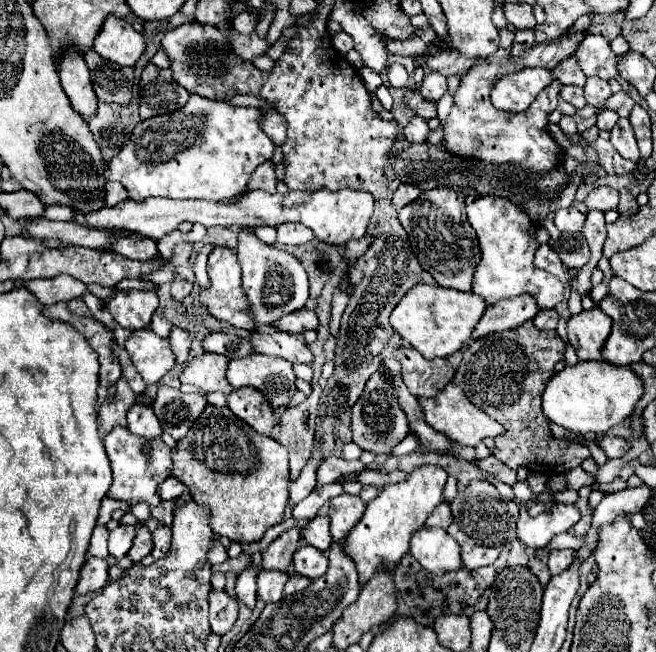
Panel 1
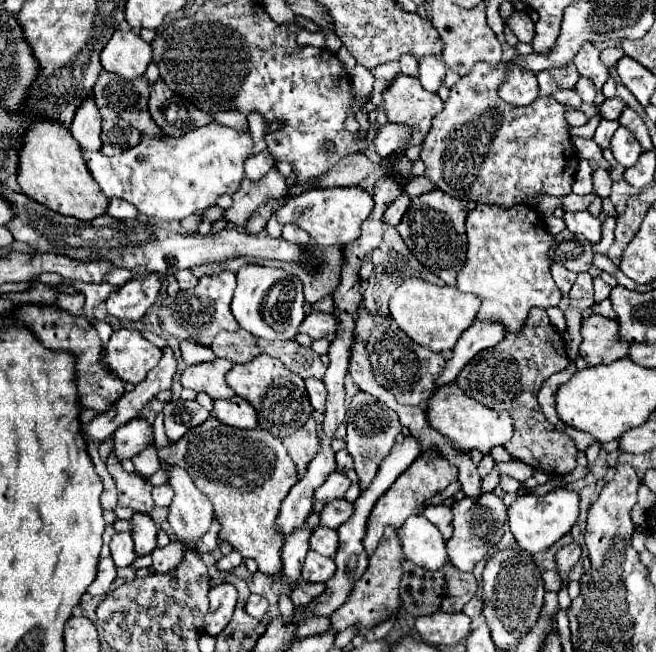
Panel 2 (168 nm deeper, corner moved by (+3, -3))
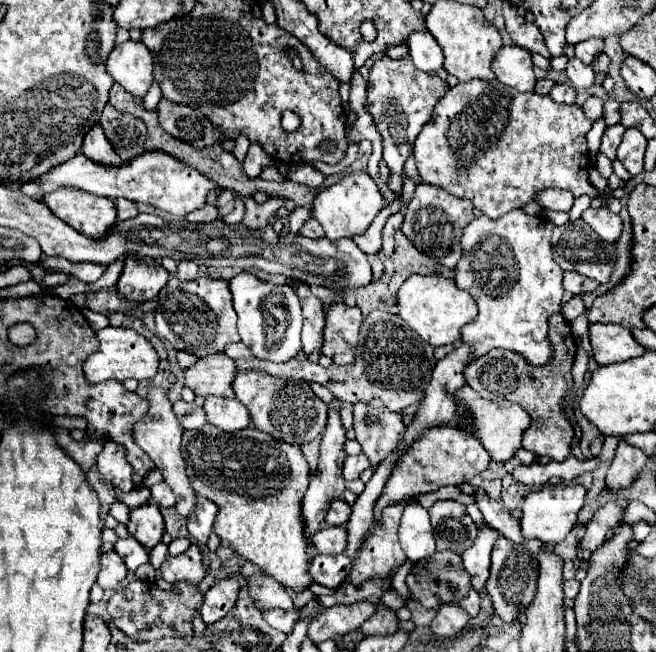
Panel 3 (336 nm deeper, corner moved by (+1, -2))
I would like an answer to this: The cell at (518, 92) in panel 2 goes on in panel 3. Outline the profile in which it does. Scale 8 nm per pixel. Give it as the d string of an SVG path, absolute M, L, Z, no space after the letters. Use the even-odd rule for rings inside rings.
M503 46L491 64L499 82L517 88L519 92L531 92L535 88L535 74L531 54L521 46Z

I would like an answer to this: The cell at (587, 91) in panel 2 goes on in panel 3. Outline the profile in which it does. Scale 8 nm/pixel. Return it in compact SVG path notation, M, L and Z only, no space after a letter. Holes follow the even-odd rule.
M573 58L567 62L567 68L565 68L573 88L591 88L593 82L595 82L595 72L591 66L583 64L581 60Z

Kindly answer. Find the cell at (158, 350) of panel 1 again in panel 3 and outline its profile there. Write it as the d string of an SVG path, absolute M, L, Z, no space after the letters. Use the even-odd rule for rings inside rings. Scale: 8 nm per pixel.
M107 326L103 330L97 332L97 338L101 342L99 350L89 356L85 360L85 376L89 382L97 384L97 382L105 382L105 380L127 380L127 378L135 378L135 380L151 380L157 374L157 366L159 366L159 356L155 352L155 348L149 344L149 340L145 340L141 334L137 334L131 328L113 328Z

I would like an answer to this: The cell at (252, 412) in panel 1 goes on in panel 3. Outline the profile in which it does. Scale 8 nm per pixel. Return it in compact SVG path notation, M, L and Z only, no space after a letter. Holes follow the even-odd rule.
M207 396L203 404L207 412L209 424L225 430L225 432L235 432L243 430L251 424L251 416L247 408L235 400L235 398L219 398L219 396Z

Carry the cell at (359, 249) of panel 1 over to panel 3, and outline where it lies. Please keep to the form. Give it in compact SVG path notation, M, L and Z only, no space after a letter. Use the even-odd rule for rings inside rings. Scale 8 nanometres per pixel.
M383 56L377 60L369 74L365 110L373 116L379 134L383 136L383 160L389 166L387 188L393 194L401 194L403 186L403 166L405 160L413 154L413 144L423 124L429 122L435 104L445 96L449 86L437 74L425 74L409 58L393 60Z

